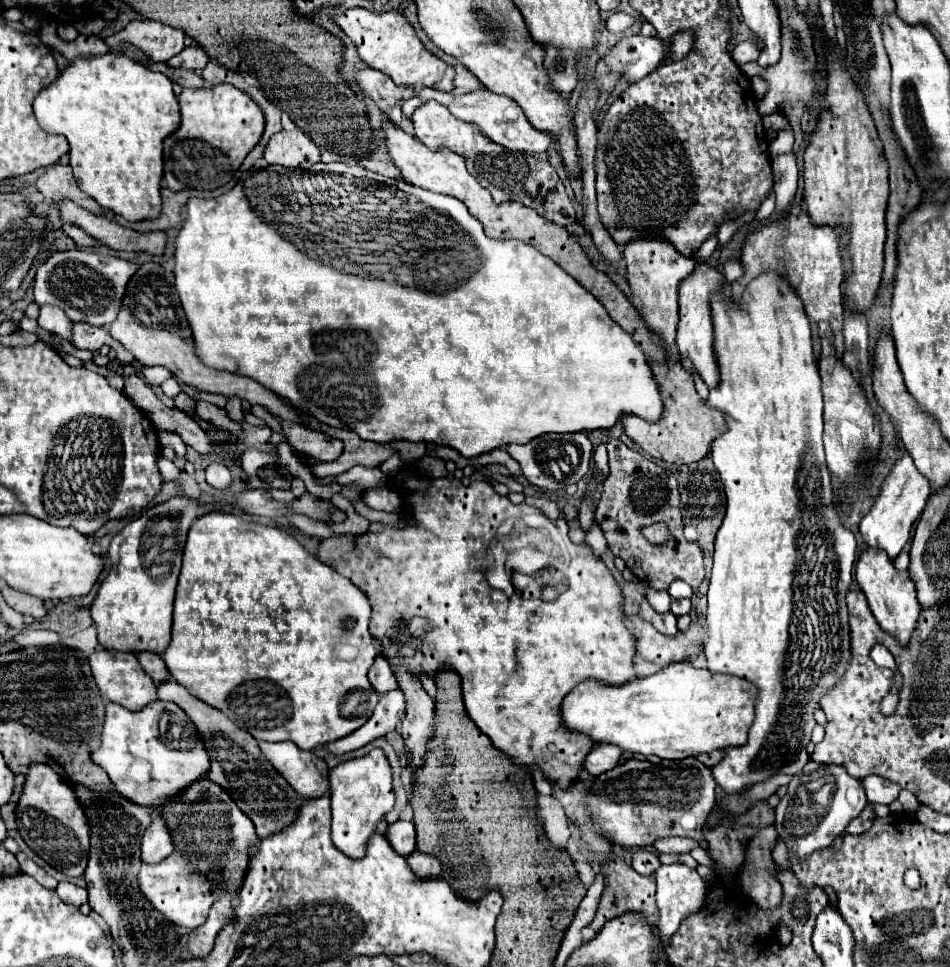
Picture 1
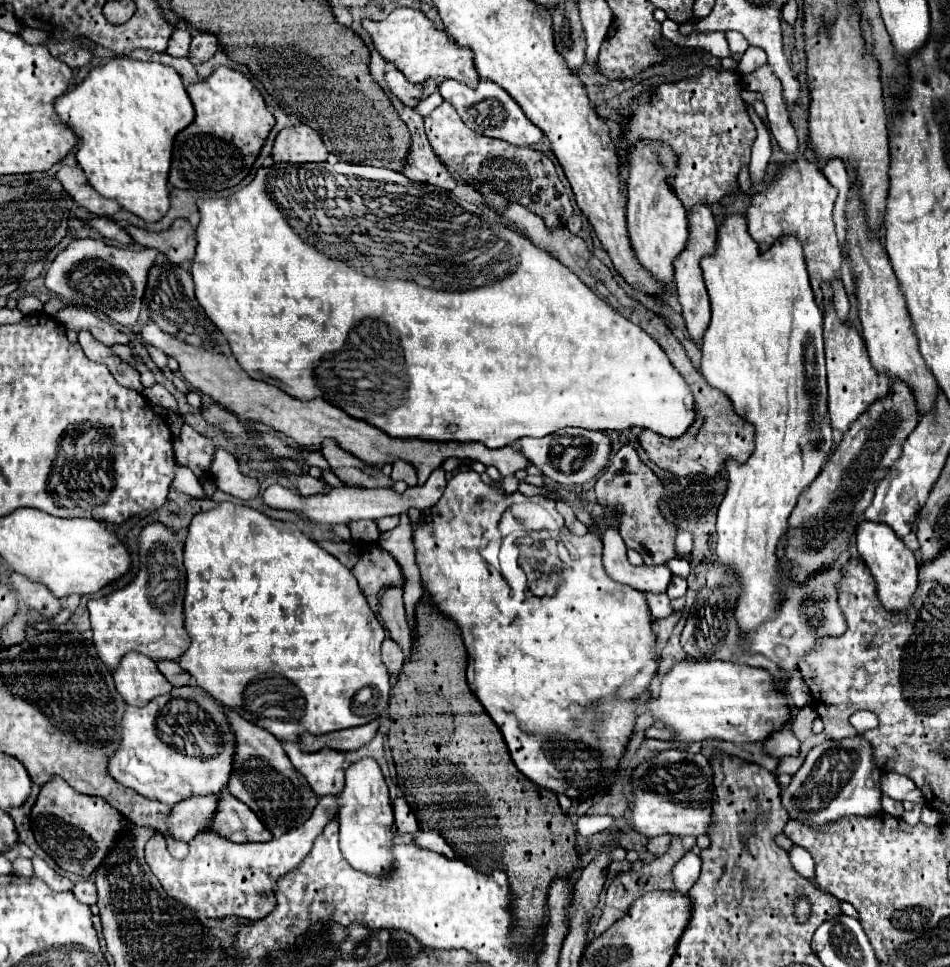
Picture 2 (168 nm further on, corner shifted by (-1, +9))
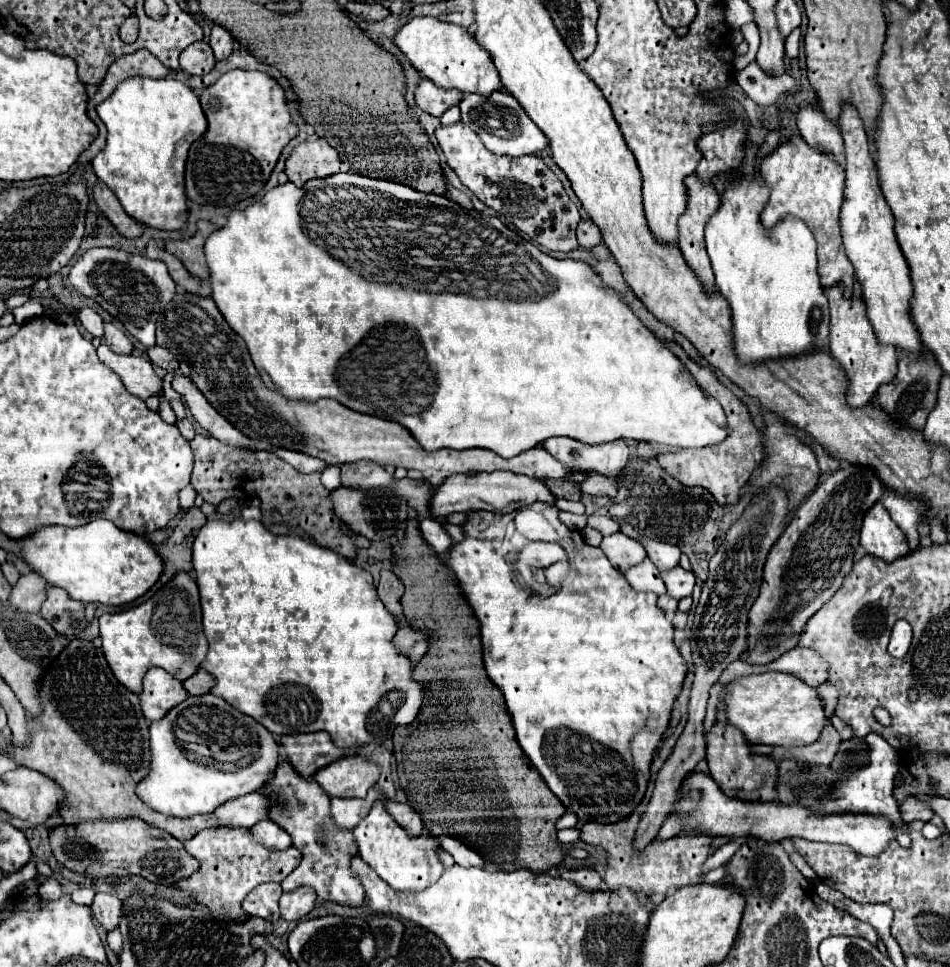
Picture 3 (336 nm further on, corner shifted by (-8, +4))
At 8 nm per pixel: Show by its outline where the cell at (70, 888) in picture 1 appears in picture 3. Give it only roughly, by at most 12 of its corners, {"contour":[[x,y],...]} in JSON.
{"contour":[[97,893],[91,903],[95,919],[109,931],[119,925],[121,901]]}

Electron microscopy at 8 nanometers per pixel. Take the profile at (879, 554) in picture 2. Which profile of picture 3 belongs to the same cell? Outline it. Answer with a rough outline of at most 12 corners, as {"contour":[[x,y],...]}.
{"contour":[[881,503],[863,519],[861,547],[885,563],[911,553]]}

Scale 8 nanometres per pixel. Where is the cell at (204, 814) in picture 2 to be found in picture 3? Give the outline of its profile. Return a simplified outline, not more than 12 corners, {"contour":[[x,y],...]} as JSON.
{"contour":[[249,793],[217,807],[219,827],[267,819],[269,801]]}

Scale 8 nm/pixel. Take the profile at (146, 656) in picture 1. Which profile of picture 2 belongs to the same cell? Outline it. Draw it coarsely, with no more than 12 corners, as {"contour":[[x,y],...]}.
{"contour":[[158,662],[158,668],[174,686],[192,684],[178,662]]}

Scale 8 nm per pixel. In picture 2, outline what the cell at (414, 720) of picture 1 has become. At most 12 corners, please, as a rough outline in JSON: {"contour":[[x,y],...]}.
{"contour":[[402,586],[386,588],[378,600],[384,626],[410,656]]}

